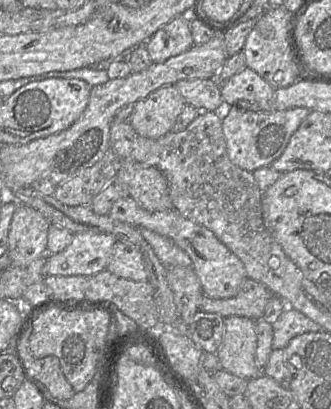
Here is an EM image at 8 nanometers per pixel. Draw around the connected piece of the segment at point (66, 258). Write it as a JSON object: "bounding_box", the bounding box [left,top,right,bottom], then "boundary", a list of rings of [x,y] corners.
{"bounding_box":[46,233,117,277],"boundary":[[[75,233],[72,242],[61,252],[47,254],[46,275],[83,275],[91,277],[106,269],[117,239],[108,234]]]}

